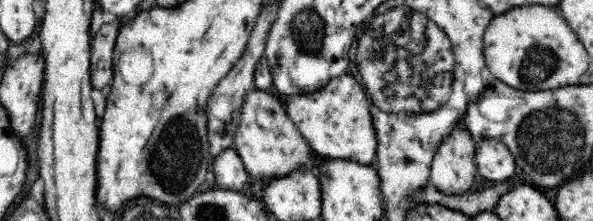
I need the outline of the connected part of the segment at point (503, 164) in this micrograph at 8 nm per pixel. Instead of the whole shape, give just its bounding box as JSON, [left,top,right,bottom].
[475,138,517,181]

